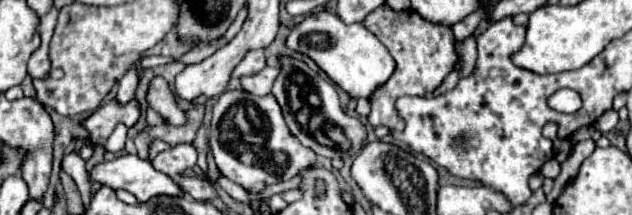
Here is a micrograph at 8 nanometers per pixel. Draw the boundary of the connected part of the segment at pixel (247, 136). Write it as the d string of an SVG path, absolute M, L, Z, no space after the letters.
M227 90L219 96L217 104L213 106L209 146L211 146L211 152L215 156L219 172L251 192L263 190L261 186L265 186L265 184L277 184L283 180L291 180L291 176L295 176L299 170L313 166L315 158L317 158L317 154L311 148L303 146L299 142L299 138L289 132L289 128L283 120L281 108L279 108L273 94L255 96L255 94L249 94L245 90Z

